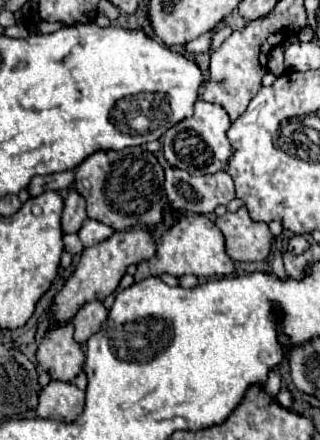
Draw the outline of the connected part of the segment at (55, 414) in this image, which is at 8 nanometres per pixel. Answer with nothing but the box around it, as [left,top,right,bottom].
[36,380,84,422]

